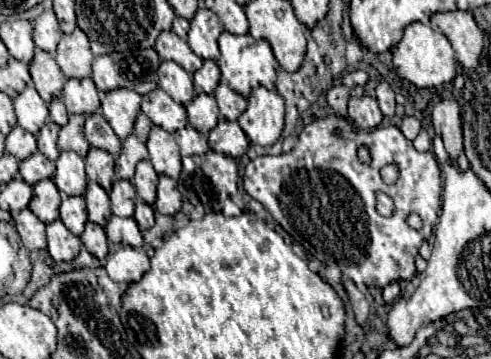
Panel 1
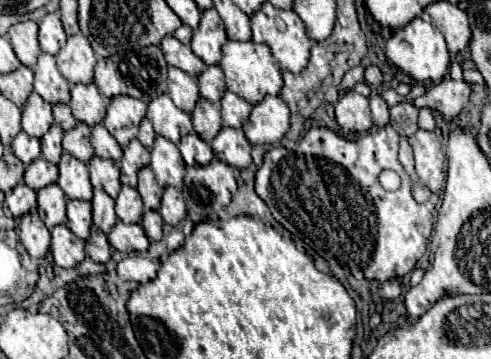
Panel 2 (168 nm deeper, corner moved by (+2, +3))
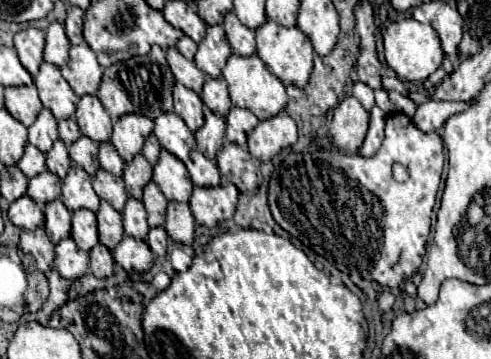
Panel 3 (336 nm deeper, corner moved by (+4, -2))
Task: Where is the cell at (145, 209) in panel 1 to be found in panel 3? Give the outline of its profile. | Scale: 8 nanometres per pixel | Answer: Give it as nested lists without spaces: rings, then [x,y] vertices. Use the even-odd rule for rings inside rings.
[[[154,227],[154,229],[150,229],[146,243],[158,257],[164,257],[166,249],[168,249],[168,233],[162,227]]]

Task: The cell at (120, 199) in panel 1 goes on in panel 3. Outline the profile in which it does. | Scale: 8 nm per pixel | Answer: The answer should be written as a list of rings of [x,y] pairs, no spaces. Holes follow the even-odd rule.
[[[128,199],[126,203],[126,209],[122,213],[124,217],[124,229],[126,229],[126,235],[134,237],[134,239],[146,239],[150,227],[148,227],[148,221],[146,221],[146,209],[142,205],[142,201],[138,199]]]

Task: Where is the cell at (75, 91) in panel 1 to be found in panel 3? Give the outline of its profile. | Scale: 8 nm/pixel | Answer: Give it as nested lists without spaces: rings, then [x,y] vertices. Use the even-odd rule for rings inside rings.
[[[84,95],[76,107],[76,121],[82,135],[96,143],[106,143],[112,137],[112,121],[96,95]]]

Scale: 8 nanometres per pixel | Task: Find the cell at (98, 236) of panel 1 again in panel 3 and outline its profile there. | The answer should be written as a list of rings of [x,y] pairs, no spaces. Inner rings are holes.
[[[100,243],[90,251],[90,271],[94,277],[100,277],[100,279],[114,275],[114,257]]]

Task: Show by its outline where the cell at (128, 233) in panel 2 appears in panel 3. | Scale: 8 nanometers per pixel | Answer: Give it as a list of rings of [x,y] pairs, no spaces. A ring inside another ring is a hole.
[[[124,237],[114,249],[114,261],[128,273],[146,273],[154,263],[154,253],[148,249],[146,241],[136,241],[134,237]]]

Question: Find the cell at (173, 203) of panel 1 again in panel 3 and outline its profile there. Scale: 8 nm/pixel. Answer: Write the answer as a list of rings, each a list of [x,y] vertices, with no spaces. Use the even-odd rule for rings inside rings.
[[[172,201],[168,205],[168,213],[166,213],[166,233],[176,241],[176,243],[182,243],[182,245],[192,245],[194,241],[194,217],[192,217],[192,211],[190,211],[190,205],[188,203],[178,203],[178,201]]]

